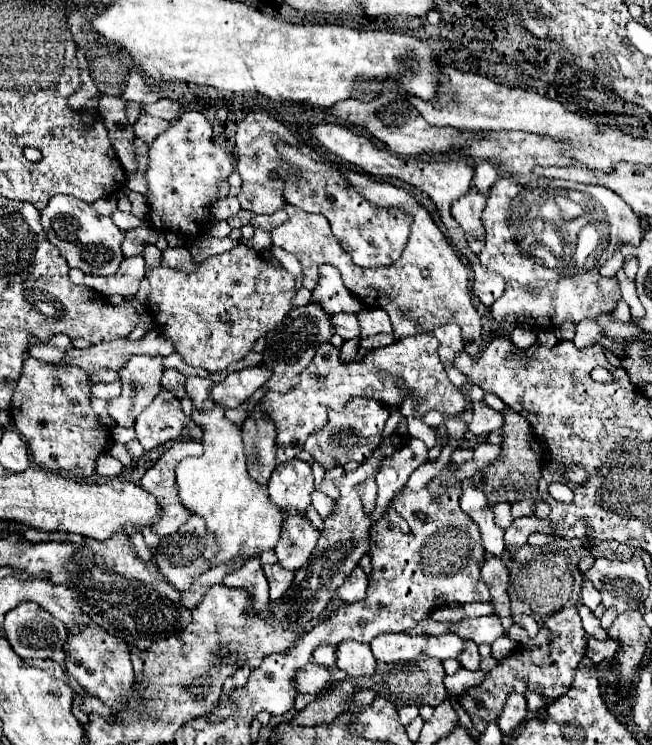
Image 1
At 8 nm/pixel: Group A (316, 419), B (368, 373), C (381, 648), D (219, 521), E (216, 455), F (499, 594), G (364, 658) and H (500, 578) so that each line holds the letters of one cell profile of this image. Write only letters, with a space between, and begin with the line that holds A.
A B
C
D E
F H
G

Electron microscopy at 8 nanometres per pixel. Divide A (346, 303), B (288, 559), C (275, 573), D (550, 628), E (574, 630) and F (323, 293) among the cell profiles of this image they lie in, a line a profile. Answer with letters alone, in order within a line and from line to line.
A F
B
C
D E

